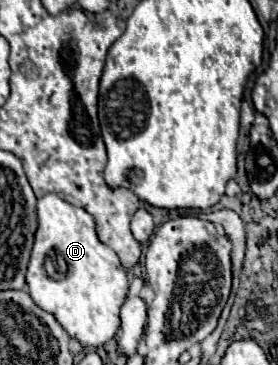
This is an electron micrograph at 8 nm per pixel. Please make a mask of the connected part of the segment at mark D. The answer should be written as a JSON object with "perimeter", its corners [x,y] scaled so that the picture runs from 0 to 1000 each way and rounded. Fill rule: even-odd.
{"perimeter":[[[194,529],[137,545],[137,627],[94,775],[137,841],[187,858],[237,912],[302,951],[353,951],[432,896],[432,841],[460,808],[460,759],[410,682],[353,655],[345,600]]]}

